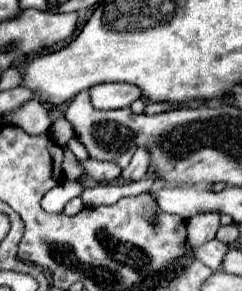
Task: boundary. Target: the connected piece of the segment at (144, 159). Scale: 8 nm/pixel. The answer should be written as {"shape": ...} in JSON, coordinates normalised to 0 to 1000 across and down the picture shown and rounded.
{"shape":[[[574,505],[533,560],[533,574],[517,574],[500,588],[500,615],[508,622],[583,622],[607,601],[607,574],[616,574],[616,533],[607,519],[591,519],[591,505]]]}

